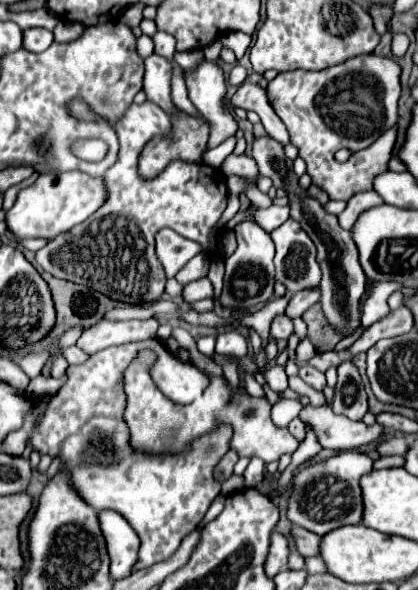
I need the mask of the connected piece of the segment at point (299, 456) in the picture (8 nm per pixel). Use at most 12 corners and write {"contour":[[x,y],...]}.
{"contour":[[308,430],[298,450],[292,454],[290,474],[308,458],[316,456],[320,446],[316,434]]}

